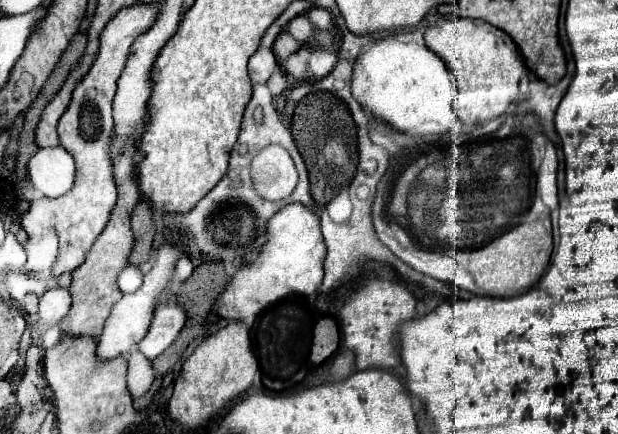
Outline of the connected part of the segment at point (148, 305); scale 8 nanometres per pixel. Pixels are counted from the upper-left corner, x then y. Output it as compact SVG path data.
M164 243L156 255L154 255L154 263L152 263L152 269L150 273L146 273L144 277L144 285L136 291L136 293L130 293L130 295L124 295L112 309L110 317L106 319L106 325L104 325L104 333L102 337L98 339L98 347L96 347L96 357L100 361L110 361L114 357L120 357L120 355L128 355L128 351L132 351L142 339L144 335L148 333L148 327L150 327L150 321L154 317L154 307L156 307L156 301L158 301L158 295L162 293L164 285L170 281L172 277L172 271L174 271L174 265L176 261L182 257L182 249L176 247L174 243Z

